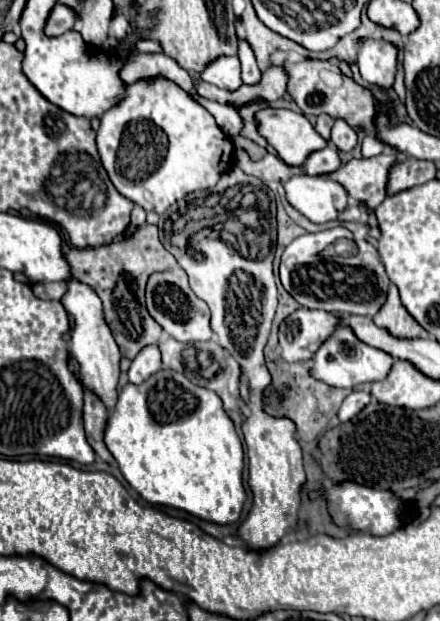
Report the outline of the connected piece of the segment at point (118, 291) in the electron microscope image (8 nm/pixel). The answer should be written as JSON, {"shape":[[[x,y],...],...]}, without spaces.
{"shape":[[[141,226],[133,236],[97,246],[97,248],[71,248],[67,254],[71,264],[71,272],[77,280],[89,284],[99,298],[103,300],[105,320],[113,332],[113,338],[121,350],[121,354],[129,360],[141,352],[141,348],[149,344],[157,344],[161,336],[161,326],[149,316],[145,308],[145,284],[153,272],[169,270],[177,266],[177,260],[165,246],[159,242],[157,226]]]}

